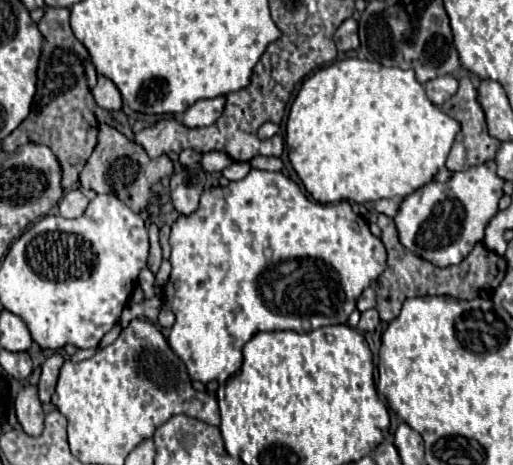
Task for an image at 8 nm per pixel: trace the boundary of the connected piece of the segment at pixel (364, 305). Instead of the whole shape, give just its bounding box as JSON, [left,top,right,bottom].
[356,287,376,313]

